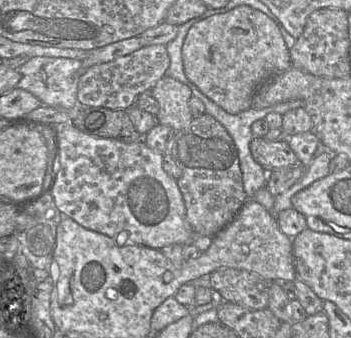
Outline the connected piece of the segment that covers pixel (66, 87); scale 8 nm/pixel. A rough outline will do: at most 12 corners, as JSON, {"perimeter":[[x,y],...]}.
{"perimeter":[[31,57],[18,87],[43,105],[68,110],[77,98],[81,61]]}

